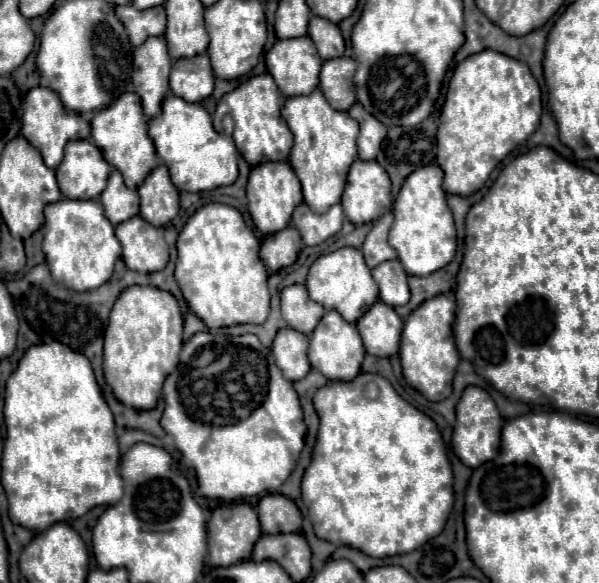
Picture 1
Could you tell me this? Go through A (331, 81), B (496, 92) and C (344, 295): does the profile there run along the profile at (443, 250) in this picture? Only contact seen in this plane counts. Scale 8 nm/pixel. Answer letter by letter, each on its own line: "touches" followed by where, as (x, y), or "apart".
A: apart
B: touches (443, 177)
C: apart

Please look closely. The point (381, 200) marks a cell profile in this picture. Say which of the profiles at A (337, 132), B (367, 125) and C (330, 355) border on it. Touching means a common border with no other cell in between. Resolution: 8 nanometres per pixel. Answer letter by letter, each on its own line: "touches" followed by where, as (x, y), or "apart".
A: touches (346, 180)
B: touches (366, 160)
C: apart

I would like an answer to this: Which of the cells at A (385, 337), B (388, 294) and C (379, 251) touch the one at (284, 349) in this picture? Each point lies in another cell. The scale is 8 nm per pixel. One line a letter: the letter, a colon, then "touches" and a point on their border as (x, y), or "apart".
A: apart
B: apart
C: apart

